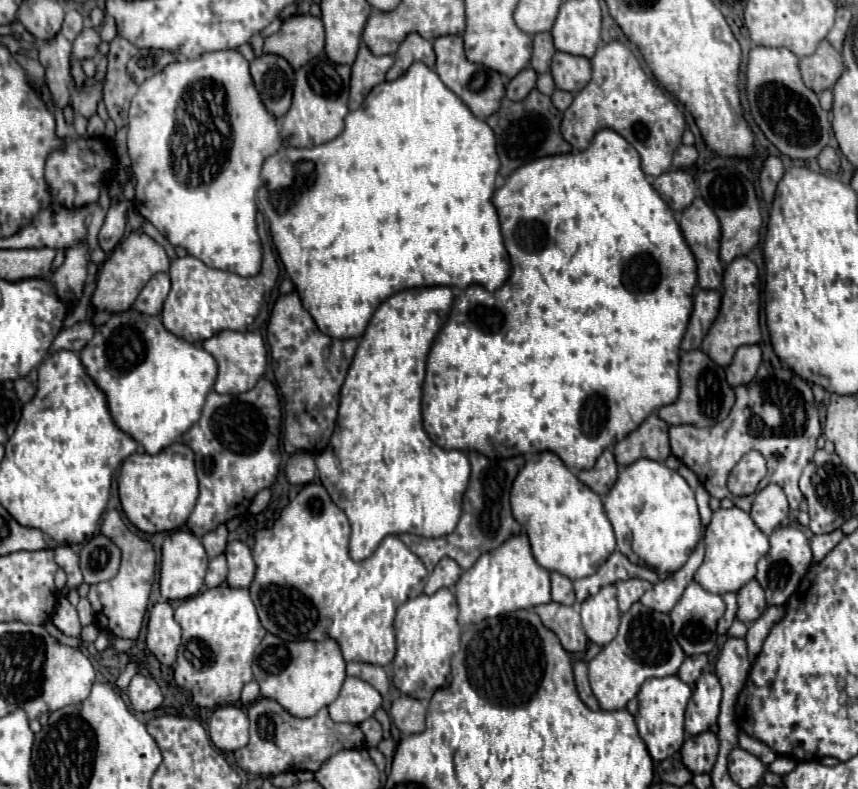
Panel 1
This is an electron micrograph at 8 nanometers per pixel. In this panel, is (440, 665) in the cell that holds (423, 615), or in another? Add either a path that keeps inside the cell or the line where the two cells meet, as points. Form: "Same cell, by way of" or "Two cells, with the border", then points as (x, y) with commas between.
Same cell, by way of (428, 640)

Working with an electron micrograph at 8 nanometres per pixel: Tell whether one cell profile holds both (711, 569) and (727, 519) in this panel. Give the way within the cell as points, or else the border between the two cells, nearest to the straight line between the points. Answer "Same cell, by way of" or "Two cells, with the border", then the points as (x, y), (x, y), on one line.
Same cell, by way of (723, 553)

